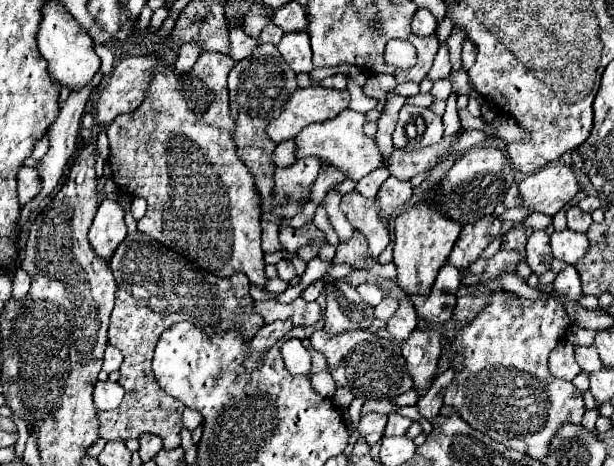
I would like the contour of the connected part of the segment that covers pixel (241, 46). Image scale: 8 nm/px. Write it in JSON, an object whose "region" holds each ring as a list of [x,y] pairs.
{"region":[[[233,27],[231,29],[231,57],[235,61],[241,61],[241,59],[249,57],[255,51],[257,45],[259,45],[257,37],[247,35],[243,27]]]}

